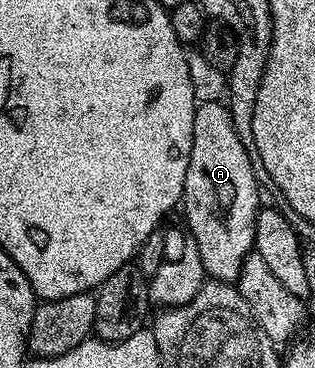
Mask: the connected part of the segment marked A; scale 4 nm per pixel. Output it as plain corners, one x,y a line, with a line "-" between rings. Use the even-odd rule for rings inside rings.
205,101
197,104
196,114
194,115
194,143
190,147
190,163
186,167
186,183
184,184
184,195
182,198
182,210
184,209
184,217
188,220
187,232
198,243
198,255
204,264
204,272
211,280
226,281
229,283
235,282
236,278
240,276
240,268
244,262
244,258
254,249
254,227
253,223
256,221
256,214
261,208
260,202
262,190
256,184
256,176
254,175
254,167
250,163
250,153
246,151
246,147
242,147
242,139
238,139
238,135
234,131
234,119
232,113
229,111
227,104
220,101

